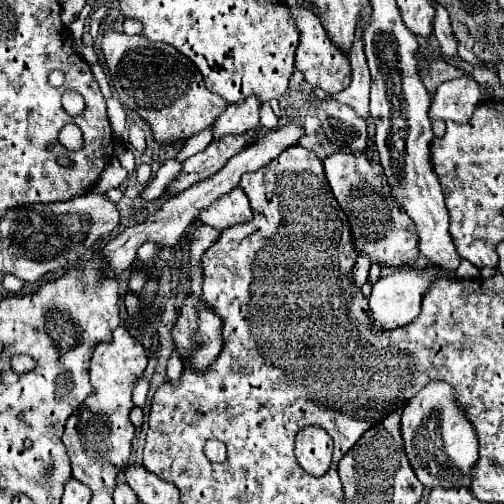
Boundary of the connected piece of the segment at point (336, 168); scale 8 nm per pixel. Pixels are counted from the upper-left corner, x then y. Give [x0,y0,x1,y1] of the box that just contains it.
[323,152,419,266]

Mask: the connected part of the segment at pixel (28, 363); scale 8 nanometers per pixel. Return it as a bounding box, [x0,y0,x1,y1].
[11,355,35,372]

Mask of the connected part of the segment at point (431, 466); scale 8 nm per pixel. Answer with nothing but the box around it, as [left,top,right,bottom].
[401,382,479,488]

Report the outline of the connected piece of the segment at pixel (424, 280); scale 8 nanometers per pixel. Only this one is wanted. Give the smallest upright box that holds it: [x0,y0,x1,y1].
[369,266,455,328]

